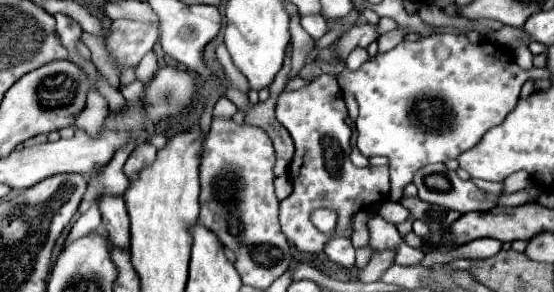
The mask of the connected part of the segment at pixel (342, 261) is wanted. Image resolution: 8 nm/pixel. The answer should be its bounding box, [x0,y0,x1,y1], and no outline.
[324,237,356,269]

